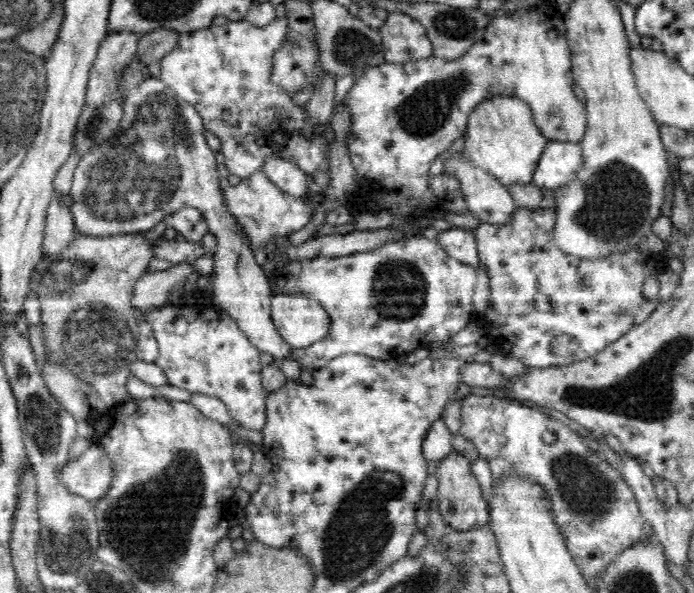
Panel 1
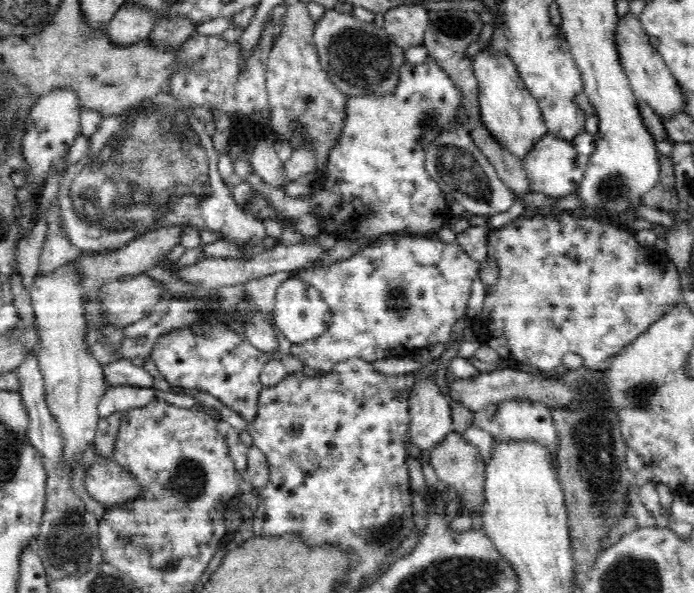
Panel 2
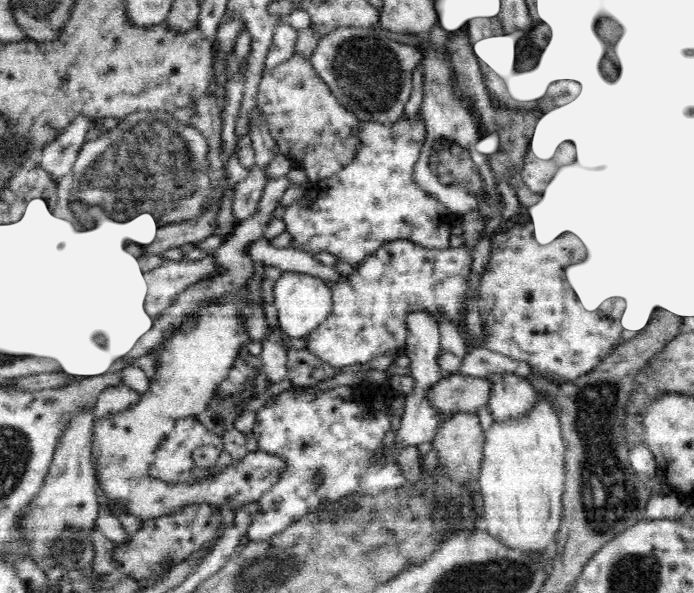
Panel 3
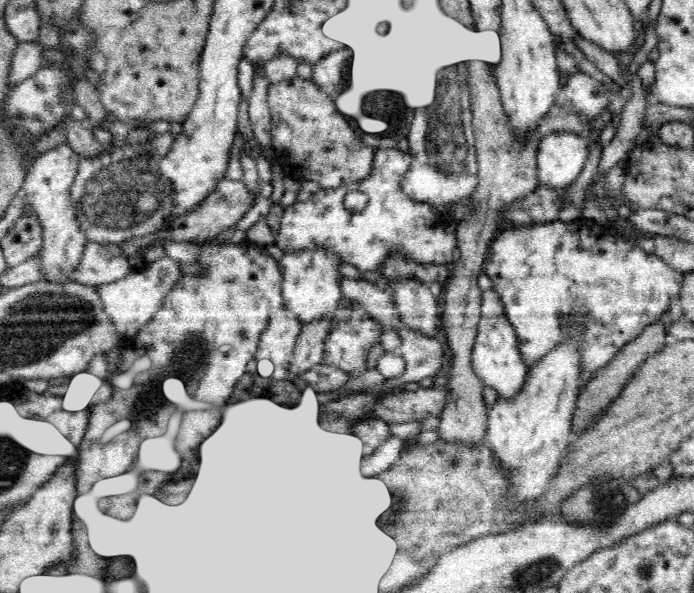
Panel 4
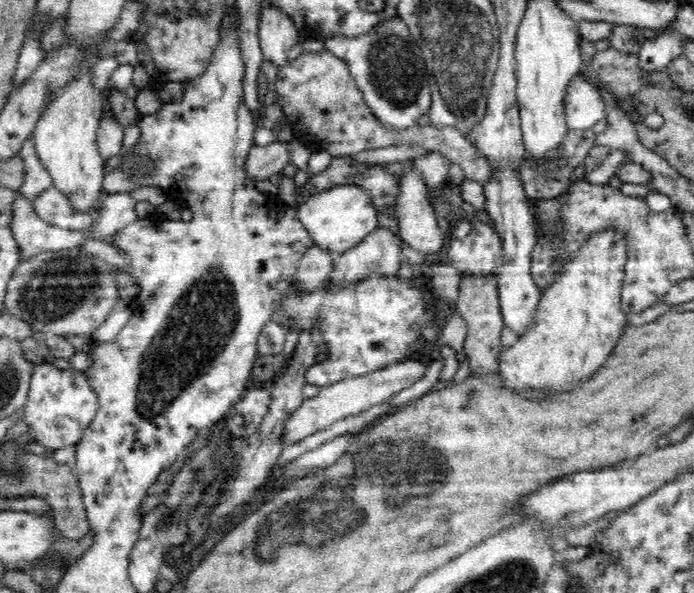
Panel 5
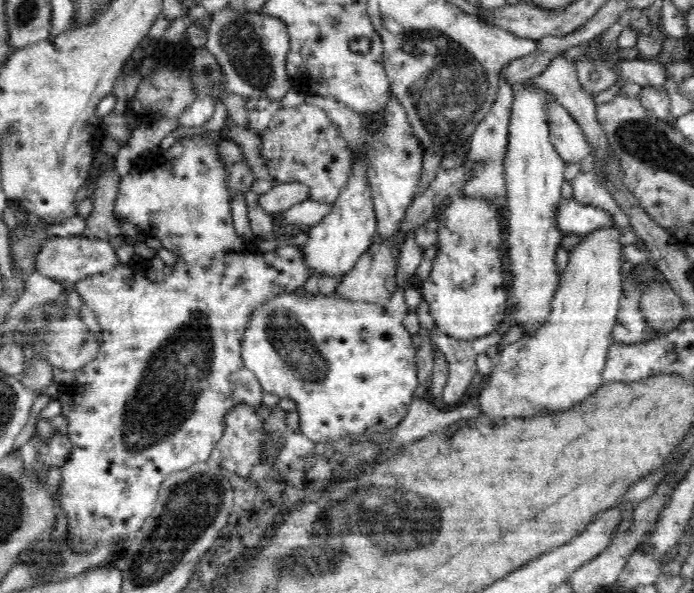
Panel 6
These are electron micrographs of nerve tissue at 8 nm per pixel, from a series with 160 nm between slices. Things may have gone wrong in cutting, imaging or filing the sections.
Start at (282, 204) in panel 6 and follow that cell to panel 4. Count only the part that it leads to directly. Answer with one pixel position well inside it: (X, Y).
(230, 202)

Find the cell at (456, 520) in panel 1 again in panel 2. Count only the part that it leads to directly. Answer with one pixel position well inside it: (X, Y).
(459, 467)

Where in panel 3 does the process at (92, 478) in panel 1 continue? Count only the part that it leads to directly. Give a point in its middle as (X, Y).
(245, 481)

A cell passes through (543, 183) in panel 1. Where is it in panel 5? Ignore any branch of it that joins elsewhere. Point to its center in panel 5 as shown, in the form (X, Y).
(584, 105)

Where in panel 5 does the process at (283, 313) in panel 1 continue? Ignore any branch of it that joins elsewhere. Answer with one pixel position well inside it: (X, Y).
(339, 219)

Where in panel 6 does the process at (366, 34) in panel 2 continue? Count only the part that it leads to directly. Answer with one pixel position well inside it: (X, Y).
(394, 157)

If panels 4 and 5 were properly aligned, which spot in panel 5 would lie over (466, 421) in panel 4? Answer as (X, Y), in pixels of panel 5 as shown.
(484, 376)

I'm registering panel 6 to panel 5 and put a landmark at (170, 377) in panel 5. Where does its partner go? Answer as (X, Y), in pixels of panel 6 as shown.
(152, 418)

